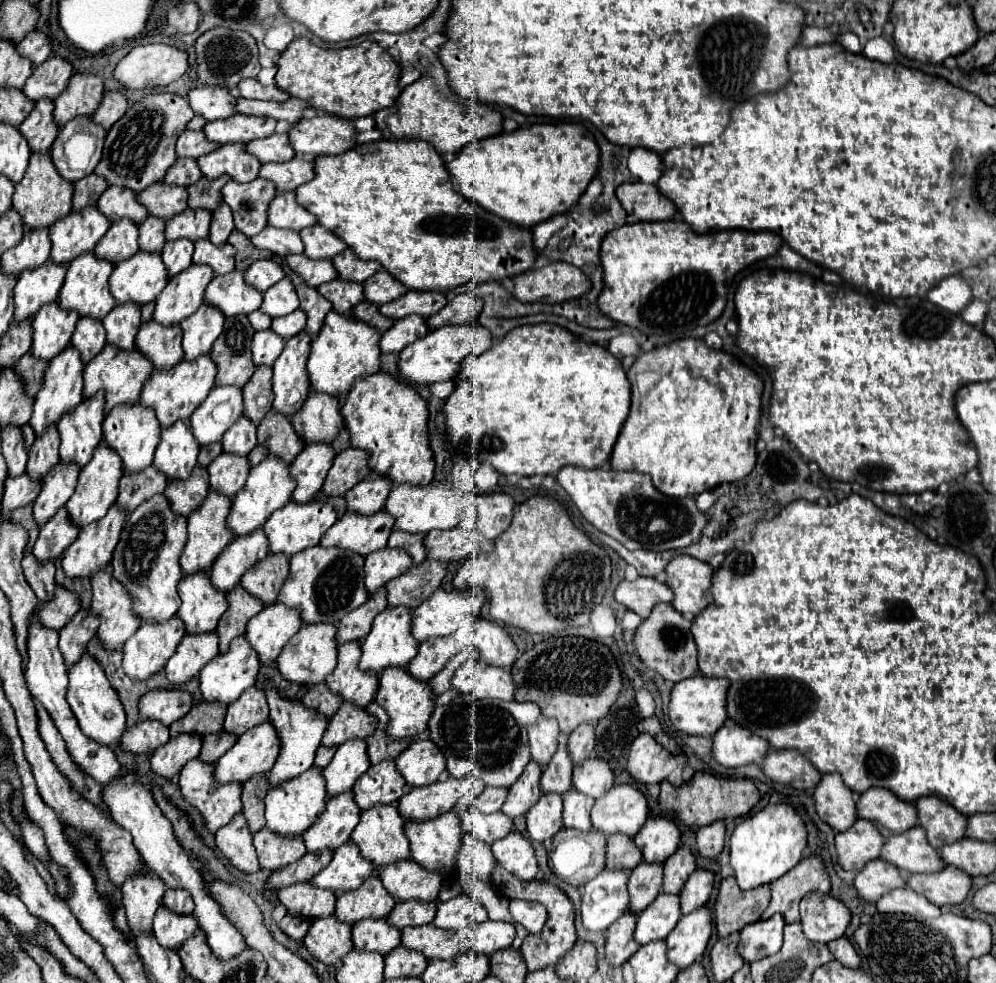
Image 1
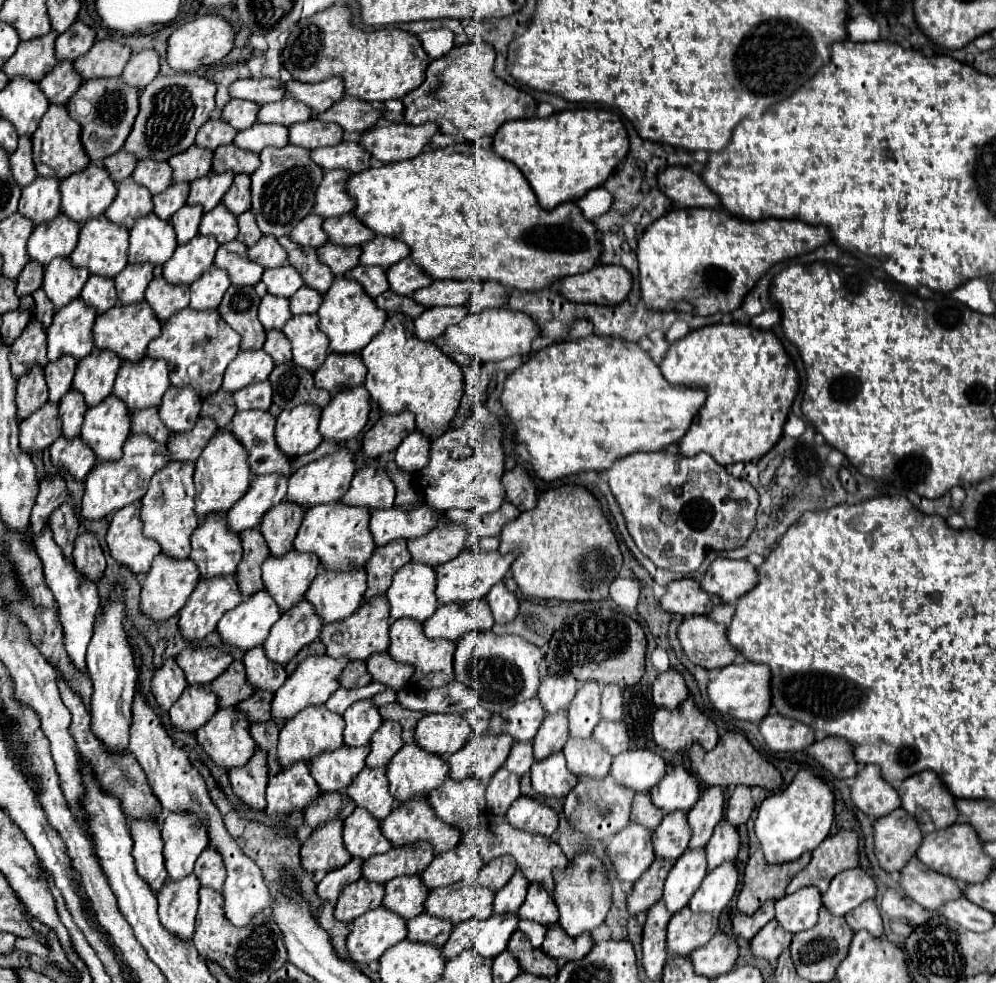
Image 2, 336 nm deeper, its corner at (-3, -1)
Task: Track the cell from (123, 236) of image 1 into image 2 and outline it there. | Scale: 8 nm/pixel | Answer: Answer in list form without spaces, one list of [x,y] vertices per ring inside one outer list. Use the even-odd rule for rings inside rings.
[[[130,177],[118,185],[118,195],[106,209],[106,217],[130,229],[136,223],[136,219],[140,219],[150,211],[152,211],[152,193],[144,185],[134,183]]]

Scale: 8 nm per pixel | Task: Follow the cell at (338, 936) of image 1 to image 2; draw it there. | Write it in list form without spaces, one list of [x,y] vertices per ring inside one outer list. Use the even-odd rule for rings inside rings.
[[[358,879],[350,883],[336,903],[336,919],[340,921],[352,921],[358,915],[378,907],[384,899],[384,885],[372,883],[368,879]]]

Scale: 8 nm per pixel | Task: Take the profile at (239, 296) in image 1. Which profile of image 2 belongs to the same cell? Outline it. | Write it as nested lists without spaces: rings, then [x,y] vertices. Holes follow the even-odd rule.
[[[238,239],[218,247],[214,265],[226,269],[230,281],[238,287],[256,285],[264,273],[264,267],[260,263],[248,259],[248,247],[244,247],[244,243],[238,243]]]

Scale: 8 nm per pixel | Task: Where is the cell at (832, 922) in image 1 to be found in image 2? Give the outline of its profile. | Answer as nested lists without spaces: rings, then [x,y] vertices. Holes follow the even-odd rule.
[[[856,867],[836,875],[830,883],[830,889],[822,895],[822,901],[832,915],[846,915],[848,911],[856,909],[862,901],[872,899],[874,895],[874,879],[862,867]]]

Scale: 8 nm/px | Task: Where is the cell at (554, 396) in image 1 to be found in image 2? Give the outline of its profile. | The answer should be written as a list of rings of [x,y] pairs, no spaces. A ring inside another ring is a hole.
[[[590,335],[590,337],[578,339],[578,341],[560,341],[560,343],[554,343],[546,349],[530,355],[530,359],[522,367],[518,367],[514,373],[508,375],[508,379],[504,383],[504,393],[502,393],[502,405],[506,407],[510,419],[516,423],[516,429],[518,429],[520,443],[516,443],[516,453],[524,461],[528,461],[534,467],[534,473],[544,481],[556,481],[556,479],[562,479],[568,475],[576,475],[580,471],[590,471],[590,469],[604,471],[618,459],[630,455],[630,453],[636,453],[636,451],[662,451],[686,435],[694,415],[704,405],[704,401],[706,401],[706,393],[702,389],[690,389],[690,387],[668,383],[664,379],[660,367],[636,343],[630,343],[624,339],[612,339],[612,337],[598,337],[598,335]]]

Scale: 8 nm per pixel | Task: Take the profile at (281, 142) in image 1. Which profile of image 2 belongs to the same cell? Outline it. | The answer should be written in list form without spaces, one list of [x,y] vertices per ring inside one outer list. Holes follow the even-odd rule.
[[[304,121],[290,125],[290,143],[306,147],[306,149],[318,149],[326,145],[338,145],[344,139],[344,129],[338,123],[324,123],[324,121]]]

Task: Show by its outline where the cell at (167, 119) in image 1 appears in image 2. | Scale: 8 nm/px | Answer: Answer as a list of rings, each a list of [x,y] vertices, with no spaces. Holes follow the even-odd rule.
[[[176,73],[172,77],[158,75],[142,91],[140,113],[132,133],[124,143],[124,149],[136,155],[138,159],[168,159],[178,151],[186,151],[186,147],[194,145],[198,129],[210,119],[212,111],[216,109],[214,95],[216,85],[206,77],[188,73]]]

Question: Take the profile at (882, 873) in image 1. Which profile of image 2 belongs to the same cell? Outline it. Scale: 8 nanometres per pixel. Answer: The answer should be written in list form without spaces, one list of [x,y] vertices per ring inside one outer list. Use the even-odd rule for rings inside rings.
[[[916,857],[900,871],[900,887],[922,907],[936,911],[944,903],[962,897],[962,887],[956,879],[936,873]]]

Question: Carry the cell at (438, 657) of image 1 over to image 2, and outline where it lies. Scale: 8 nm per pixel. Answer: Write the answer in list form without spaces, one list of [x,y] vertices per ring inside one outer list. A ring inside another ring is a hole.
[[[474,599],[470,603],[440,605],[436,613],[426,619],[424,633],[430,639],[456,641],[472,629],[492,629],[494,617],[486,599]]]

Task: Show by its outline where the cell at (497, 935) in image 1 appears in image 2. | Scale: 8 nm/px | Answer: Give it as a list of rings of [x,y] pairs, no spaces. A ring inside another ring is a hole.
[[[516,869],[512,879],[506,883],[506,887],[502,887],[496,893],[494,913],[516,913],[520,909],[520,905],[524,903],[524,899],[526,899],[528,885],[530,885],[530,881],[526,881],[522,871]]]

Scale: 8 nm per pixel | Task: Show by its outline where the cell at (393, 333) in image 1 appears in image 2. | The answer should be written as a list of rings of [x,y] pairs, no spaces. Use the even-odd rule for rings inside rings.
[[[466,305],[458,307],[430,307],[426,309],[414,323],[416,323],[416,335],[424,341],[434,341],[440,337],[446,327],[460,323],[468,315]]]

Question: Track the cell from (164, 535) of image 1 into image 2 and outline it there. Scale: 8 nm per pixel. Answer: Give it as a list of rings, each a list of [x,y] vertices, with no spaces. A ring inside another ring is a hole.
[[[170,461],[164,469],[154,475],[146,495],[142,497],[142,521],[144,535],[154,537],[162,551],[176,559],[186,559],[190,555],[190,535],[198,527],[198,517],[194,511],[194,463]]]

